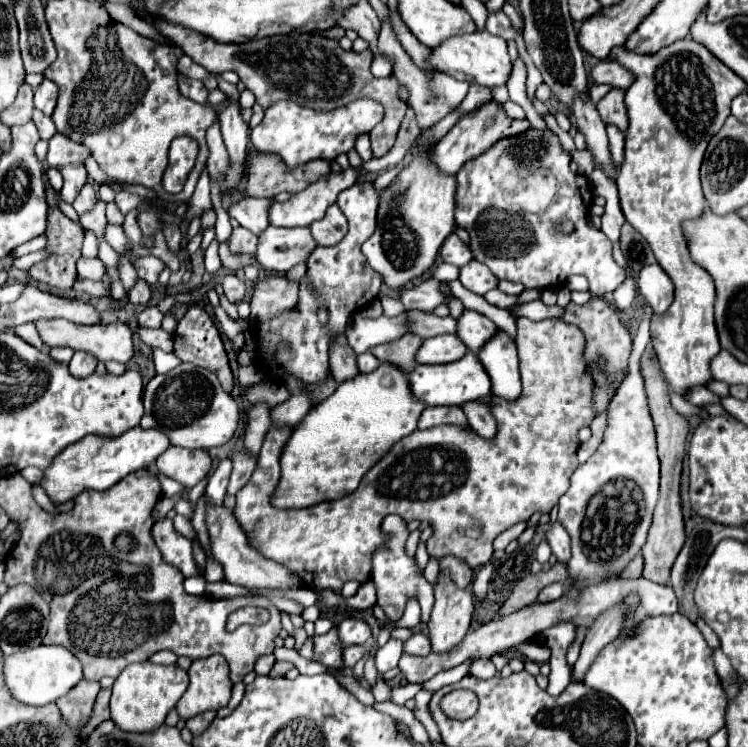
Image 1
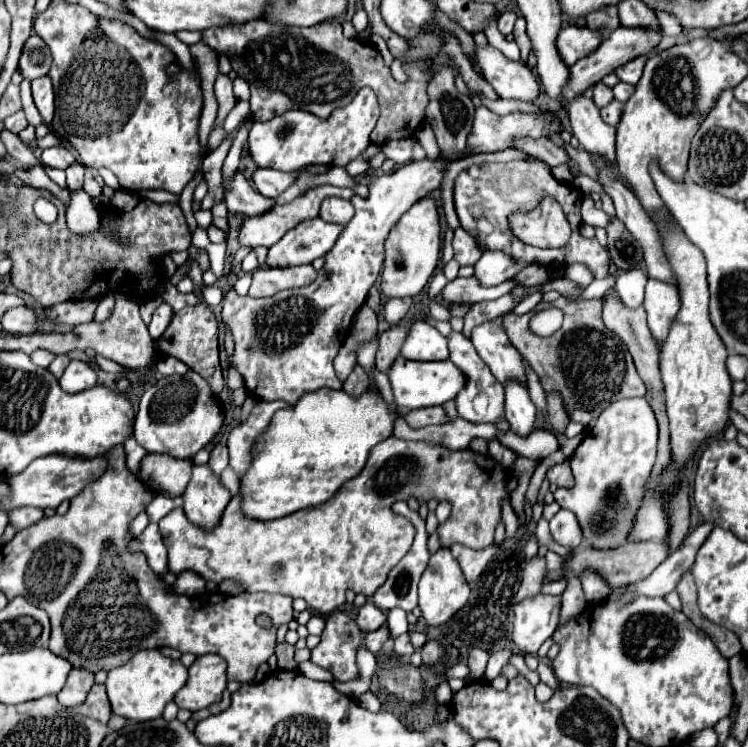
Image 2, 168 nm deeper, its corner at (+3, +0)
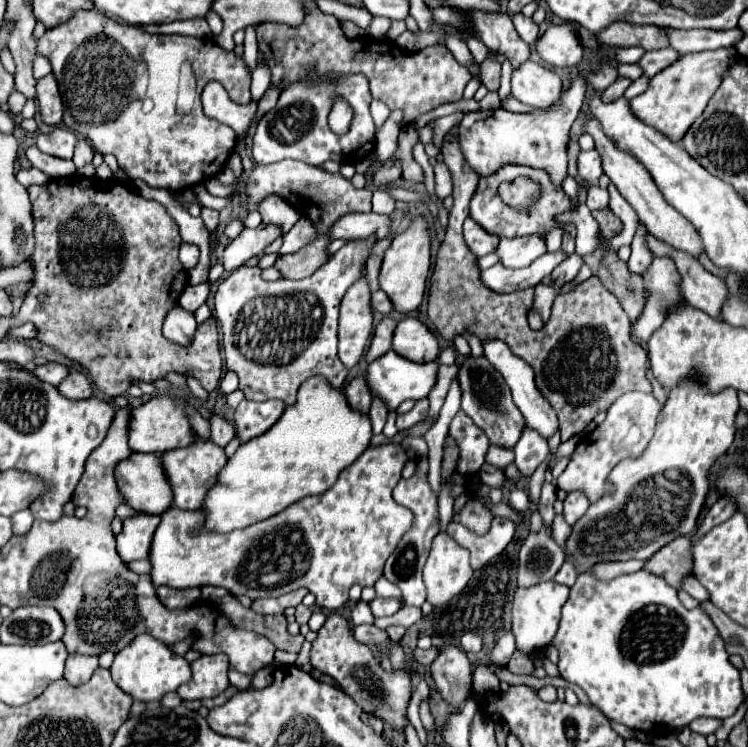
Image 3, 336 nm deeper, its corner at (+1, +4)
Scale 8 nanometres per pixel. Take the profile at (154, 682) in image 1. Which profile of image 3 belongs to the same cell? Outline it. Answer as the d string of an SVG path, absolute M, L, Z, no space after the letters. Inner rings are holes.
M138 634L134 642L124 646L124 650L116 654L110 672L112 680L124 692L142 702L158 702L166 692L174 692L182 682L188 682L192 678L190 662L184 656L172 652L168 644L152 638L150 634Z

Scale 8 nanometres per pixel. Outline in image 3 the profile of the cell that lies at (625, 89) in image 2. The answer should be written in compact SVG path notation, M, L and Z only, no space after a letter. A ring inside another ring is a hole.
M642 76L642 78L638 78L638 80L634 80L632 84L630 84L630 88L624 92L624 96L628 98L628 100L632 100L632 98L636 98L638 94L642 94L646 88L648 88L648 82L650 82L650 78L648 76Z

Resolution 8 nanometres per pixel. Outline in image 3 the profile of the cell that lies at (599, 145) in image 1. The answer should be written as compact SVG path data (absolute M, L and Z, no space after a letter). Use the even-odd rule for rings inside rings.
M648 234L648 246L654 256L668 256L676 262L678 272L682 276L682 294L690 306L696 306L698 310L704 310L706 314L712 314L712 318L720 318L720 306L724 306L724 298L728 298L728 288L724 286L724 280L710 274L696 258L690 254L684 254L666 242L660 242L652 234Z

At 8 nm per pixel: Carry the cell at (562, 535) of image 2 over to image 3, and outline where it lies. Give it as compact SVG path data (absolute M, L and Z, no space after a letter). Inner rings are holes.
M580 490L568 494L566 500L564 500L564 518L566 518L566 522L572 526L580 516L584 516L588 506L590 506L590 502L588 502L588 498L584 498L584 494L580 494Z

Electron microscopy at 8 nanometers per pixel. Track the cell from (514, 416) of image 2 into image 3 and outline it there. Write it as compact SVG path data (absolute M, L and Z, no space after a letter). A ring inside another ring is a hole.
M524 428L522 438L514 448L514 454L516 454L514 464L522 476L530 478L534 474L534 470L546 460L548 452L550 452L548 442L540 434L536 434L536 430Z

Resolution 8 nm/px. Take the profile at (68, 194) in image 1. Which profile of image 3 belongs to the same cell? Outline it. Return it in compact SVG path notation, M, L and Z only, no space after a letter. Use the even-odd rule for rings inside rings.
M54 128L48 134L40 132L36 136L36 146L42 152L58 156L58 158L68 158L70 160L74 144L76 144L76 134L72 130L68 130L68 128Z

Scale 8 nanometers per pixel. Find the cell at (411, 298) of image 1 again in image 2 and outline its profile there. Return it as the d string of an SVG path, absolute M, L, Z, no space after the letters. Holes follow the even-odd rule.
M474 276L472 278L456 278L444 286L444 290L440 292L440 298L444 304L464 304L464 302L476 304L482 300L496 300L496 298L508 294L514 286L516 284L512 280L508 280L504 284L486 288L486 286L480 286Z

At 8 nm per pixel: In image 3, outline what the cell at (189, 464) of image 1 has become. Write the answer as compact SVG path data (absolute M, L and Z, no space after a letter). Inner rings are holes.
M130 454L126 460L118 462L114 470L114 478L124 502L130 508L138 512L146 512L146 514L162 514L172 504L172 492L168 488L168 480L156 456L158 454Z

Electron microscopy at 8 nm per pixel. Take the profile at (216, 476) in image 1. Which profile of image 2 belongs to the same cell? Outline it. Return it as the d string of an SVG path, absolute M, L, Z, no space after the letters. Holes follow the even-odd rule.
M224 444L214 446L214 450L210 452L208 466L210 466L210 470L214 470L214 474L222 474L222 470L228 466L228 450Z

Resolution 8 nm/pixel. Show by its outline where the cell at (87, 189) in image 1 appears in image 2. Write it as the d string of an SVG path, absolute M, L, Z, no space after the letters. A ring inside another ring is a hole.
M74 162L70 170L66 170L68 190L78 190L82 186L82 180L84 180L84 166L80 162Z

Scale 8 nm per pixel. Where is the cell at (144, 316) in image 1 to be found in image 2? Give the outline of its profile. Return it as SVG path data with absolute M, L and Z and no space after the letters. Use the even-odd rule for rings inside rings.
M168 304L158 306L158 308L154 310L154 314L152 314L150 324L148 324L148 332L150 332L150 336L152 336L154 340L158 340L158 338L164 334L164 330L168 328L170 320L172 320L172 308L170 308Z

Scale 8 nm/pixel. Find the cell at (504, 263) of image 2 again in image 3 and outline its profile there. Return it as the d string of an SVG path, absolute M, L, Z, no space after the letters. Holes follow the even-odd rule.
M536 234L520 238L502 238L496 248L500 262L508 268L524 268L532 264L536 258L540 258L544 252L546 252L546 242L542 236Z

